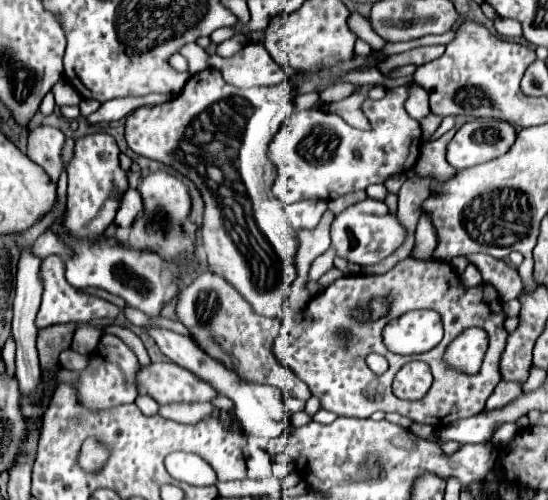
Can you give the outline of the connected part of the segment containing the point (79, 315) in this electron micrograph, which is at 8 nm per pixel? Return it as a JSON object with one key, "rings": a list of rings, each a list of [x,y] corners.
{"rings":[[[48,256],[46,260],[42,260],[40,276],[42,276],[44,292],[42,292],[42,304],[38,308],[38,316],[34,320],[36,328],[46,328],[52,324],[66,324],[66,322],[92,322],[98,318],[116,318],[120,314],[120,308],[114,306],[112,302],[96,302],[96,296],[72,288],[64,278],[62,256]]]}

